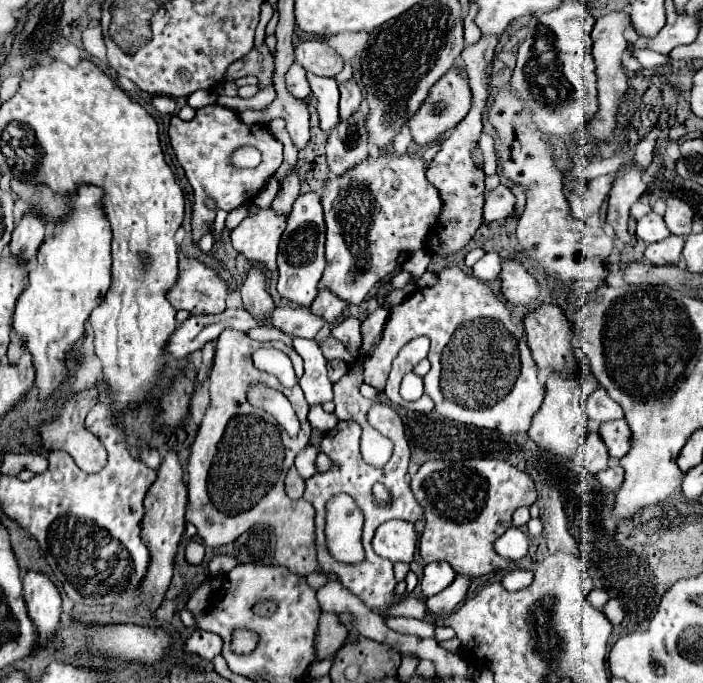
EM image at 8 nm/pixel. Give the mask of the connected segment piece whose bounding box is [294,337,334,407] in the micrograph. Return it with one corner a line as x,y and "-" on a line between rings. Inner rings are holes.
294,337
294,349
304,359
304,377
300,379
300,387
306,395
308,405
322,405
326,401
334,399
332,383
326,375
326,359
316,345
312,345
310,339

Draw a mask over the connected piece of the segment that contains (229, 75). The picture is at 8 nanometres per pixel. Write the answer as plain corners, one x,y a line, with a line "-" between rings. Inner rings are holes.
262,43
260,47
254,47
246,57
234,61
234,65
230,65
230,69
226,69
226,79
234,81
238,77
256,75
260,79
260,89
264,89
266,85
270,85
272,71
274,71
272,53
268,51
266,43

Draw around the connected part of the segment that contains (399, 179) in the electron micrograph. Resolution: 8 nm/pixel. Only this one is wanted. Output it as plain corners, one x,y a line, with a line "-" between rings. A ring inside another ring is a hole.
420,153
368,157
346,175
326,181
322,205
326,215
326,269
318,291
330,289
350,305
360,305
380,279
398,269
414,249
422,249
442,209
438,189
426,179

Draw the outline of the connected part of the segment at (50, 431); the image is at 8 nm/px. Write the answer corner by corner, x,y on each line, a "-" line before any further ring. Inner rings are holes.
90,389
90,391
84,391
84,393
78,393
74,395
70,401
66,401
64,405
64,413
62,417
52,423
52,425
46,425
42,427
42,439
44,439
44,445
52,451
60,449
60,451
66,451
74,457
76,465
86,471
86,473
98,473
104,465
106,465
106,449
102,447
102,443
98,441
98,437
94,437
90,431
86,431
84,427
84,417
86,413
94,407
94,403
98,401
98,389

